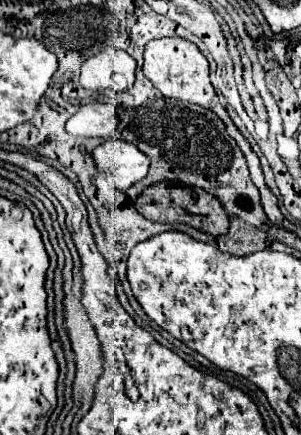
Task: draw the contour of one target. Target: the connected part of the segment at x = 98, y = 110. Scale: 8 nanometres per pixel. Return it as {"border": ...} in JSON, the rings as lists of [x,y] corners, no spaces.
{"border":[[[95,102],[81,106],[65,124],[65,130],[81,138],[107,138],[117,128],[119,120],[113,104]]]}

